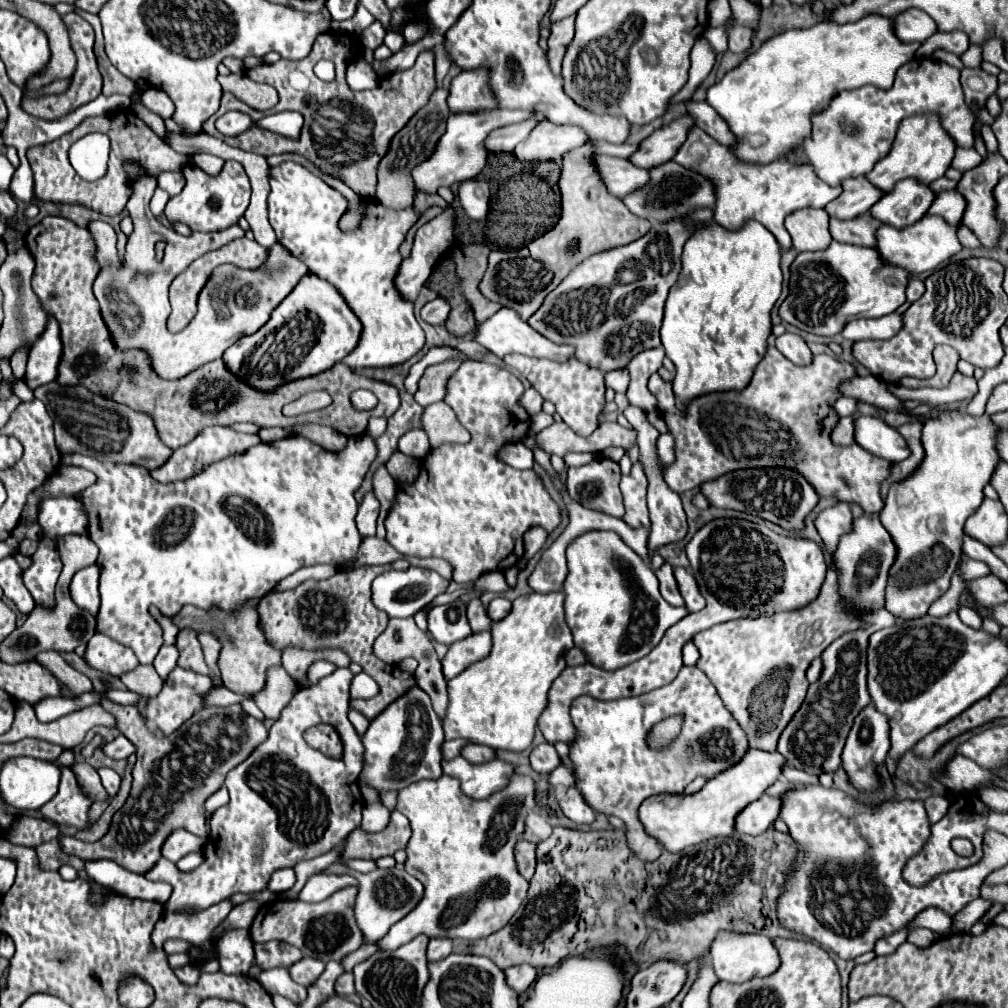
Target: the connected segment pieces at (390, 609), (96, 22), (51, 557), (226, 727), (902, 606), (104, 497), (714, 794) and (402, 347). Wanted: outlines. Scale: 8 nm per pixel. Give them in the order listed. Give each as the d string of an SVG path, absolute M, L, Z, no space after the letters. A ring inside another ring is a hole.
M408 568L404 572L384 572L380 574L374 584L372 584L372 600L376 608L384 610L390 618L408 618L414 616L418 610L422 610L434 596L442 594L448 588L448 580L442 578L440 574L424 568Z
M76 8L75 12L86 19L94 29L94 53L103 79L102 94L105 96L122 94L131 97L134 93L134 82L130 82L128 78L124 78L124 76L122 76L122 74L120 74L112 64L110 64L110 60L108 60L108 56L106 56L104 49L102 25L98 15L90 14L79 8Z
M40 540L38 550L32 554L32 564L24 572L24 584L40 606L52 606L54 586L62 572L62 560L56 540Z
M102 700L102 708L114 716L116 728L138 748L138 760L132 770L132 792L122 810L114 814L112 826L102 840L88 844L74 836L62 836L60 848L68 856L78 856L86 862L112 860L118 866L144 876L144 872L154 868L160 860L160 846L172 830L184 828L200 838L208 836L208 812L204 812L204 800L224 784L226 774L234 766L244 762L250 752L266 740L268 730L260 720L250 718L238 704L206 706L170 736L154 736L148 732L136 706L120 706ZM160 804L170 806L162 818Z
M946 412L938 420L924 422L922 428L924 460L908 478L890 486L886 496L886 506L880 512L880 522L890 532L898 548L896 560L888 572L886 604L884 604L886 610L896 616L896 620L910 620L928 614L930 604L936 602L950 588L950 578L962 556L964 522L982 504L984 498L982 488L988 484L990 474L1000 460L994 444L996 444L996 426L990 422L986 414L972 418L960 412Z
M362 434L358 438L348 438L348 446L340 452L330 452L320 448L318 444L302 438L302 436L288 436L284 440L278 442L260 442L248 450L244 450L242 454L236 456L226 456L224 460L216 460L212 466L208 466L204 472L182 480L182 482L172 482L172 484L160 484L156 480L150 478L146 468L140 466L126 466L126 464L112 464L112 462L98 462L90 456L80 456L80 454L72 454L72 456L62 456L62 464L74 464L74 466L82 466L88 468L96 474L96 484L92 484L90 488L86 488L84 492L80 492L76 498L84 504L88 516L90 516L90 524L88 524L88 536L94 540L94 544L100 548L100 556L98 556L98 568L100 568L100 612L98 612L98 632L110 636L112 640L128 646L134 650L136 658L140 664L152 664L154 656L158 654L160 646L162 646L162 628L160 624L150 616L148 606L156 604L158 610L166 616L174 616L184 604L194 604L202 610L208 610L212 604L218 604L222 608L230 608L236 610L244 600L250 598L260 598L266 592L270 592L282 578L294 574L298 568L302 566L314 566L314 564L332 564L336 568L342 568L348 560L352 560L358 552L358 546L362 542L358 530L356 530L356 512L358 512L358 502L354 498L354 492L360 488L362 478L370 466L370 462L376 456L376 444L368 434Z
M748 750L740 764L716 774L694 794L660 794L650 796L638 808L638 818L648 836L656 838L668 852L682 852L692 844L716 836L732 836L736 814L752 800L760 798L764 790L776 782L784 758L778 752Z
M282 162L270 168L270 188L270 224L282 246L302 260L312 274L330 280L362 324L360 340L342 364L352 370L398 366L422 350L424 330L414 316L412 302L402 300L392 284L402 262L398 248L418 220L416 212L412 208L388 210L372 200L362 226L352 232L340 232L338 220L346 210L346 200L310 170L294 162Z

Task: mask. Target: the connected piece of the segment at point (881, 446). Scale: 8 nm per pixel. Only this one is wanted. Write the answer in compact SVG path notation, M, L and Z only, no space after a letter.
M860 416L854 422L854 442L888 462L900 462L910 454L898 430L888 426L882 418Z

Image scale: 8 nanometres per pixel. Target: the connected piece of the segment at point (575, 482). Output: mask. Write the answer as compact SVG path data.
M598 458L586 466L568 468L566 488L570 498L584 508L622 518L624 504L618 488L620 476L620 466L614 460Z

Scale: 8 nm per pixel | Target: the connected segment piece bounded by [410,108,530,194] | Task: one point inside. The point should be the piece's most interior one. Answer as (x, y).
(460, 155)

